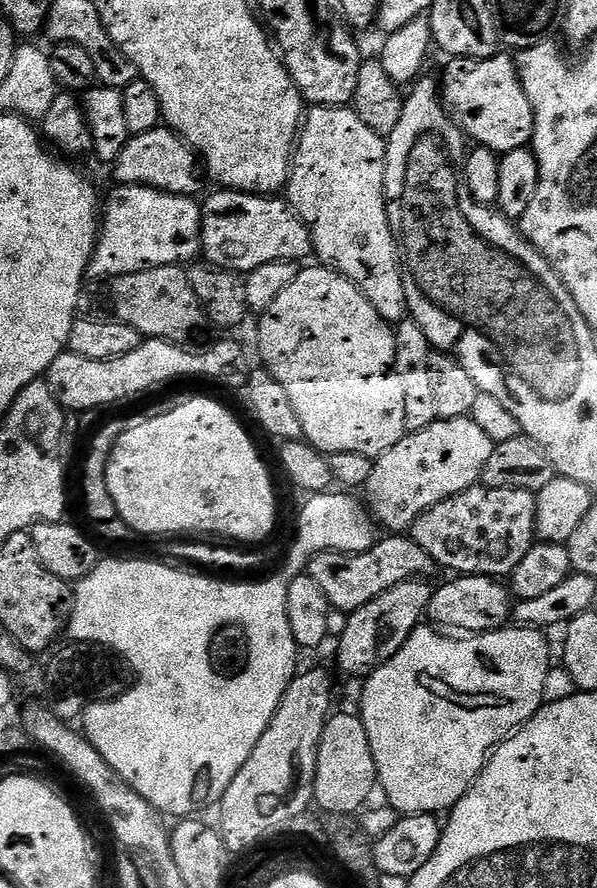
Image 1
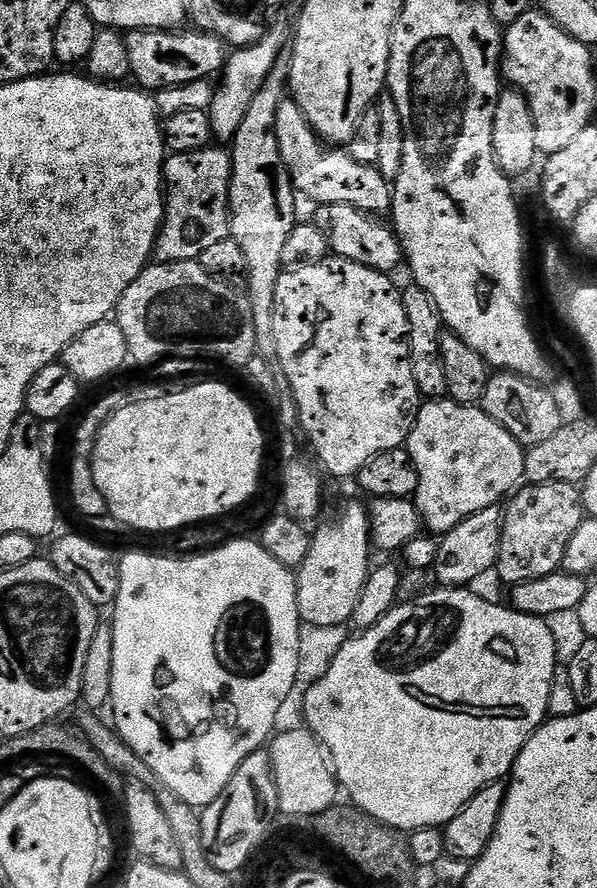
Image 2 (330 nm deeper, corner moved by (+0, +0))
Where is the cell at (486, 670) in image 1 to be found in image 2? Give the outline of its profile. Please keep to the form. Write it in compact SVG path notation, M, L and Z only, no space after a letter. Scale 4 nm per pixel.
M440 586L417 595L414 600L413 604L397 603L395 608L388 611L386 618L345 642L331 663L330 670L326 671L320 681L307 685L303 720L308 731L313 732L324 745L339 787L343 791L345 788L352 799L349 801L367 816L373 816L405 834L411 834L418 828L438 828L450 823L475 798L478 790L482 790L482 786L504 780L511 773L522 746L526 746L528 739L549 719L550 686L558 667L554 635L550 632L547 619L518 612L511 606L503 608L500 604L491 604L475 596L467 587Z

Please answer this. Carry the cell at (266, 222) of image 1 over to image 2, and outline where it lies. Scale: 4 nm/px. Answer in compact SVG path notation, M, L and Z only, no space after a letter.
M321 204L315 211L314 222L318 230L326 234L331 255L358 262L370 270L385 274L395 273L395 268L405 263L404 247L401 246L395 231L383 219L369 216L367 212L345 204Z

